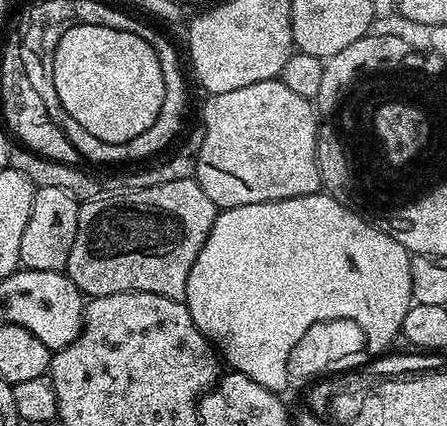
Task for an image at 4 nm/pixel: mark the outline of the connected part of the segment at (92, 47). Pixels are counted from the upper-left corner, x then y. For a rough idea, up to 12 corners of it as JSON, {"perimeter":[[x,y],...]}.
{"perimeter":[[91,23],[83,82],[53,76],[84,135],[133,140],[165,95],[141,36]]}

